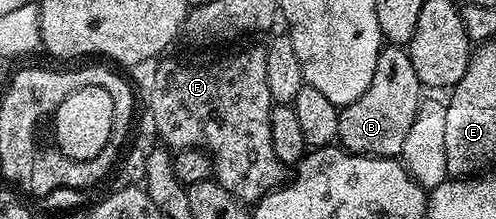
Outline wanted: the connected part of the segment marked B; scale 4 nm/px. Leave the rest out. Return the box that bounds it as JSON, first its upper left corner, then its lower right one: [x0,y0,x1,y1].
[338,45,425,158]

